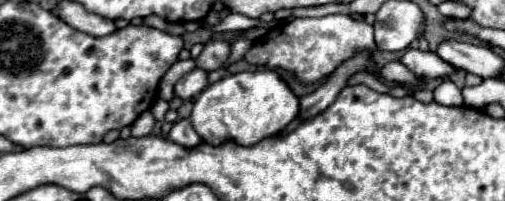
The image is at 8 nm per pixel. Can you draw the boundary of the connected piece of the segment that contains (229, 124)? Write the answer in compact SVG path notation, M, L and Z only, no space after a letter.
M243 71L209 85L193 103L191 123L203 141L217 145L233 139L239 145L255 145L283 131L299 115L299 97L277 71Z

